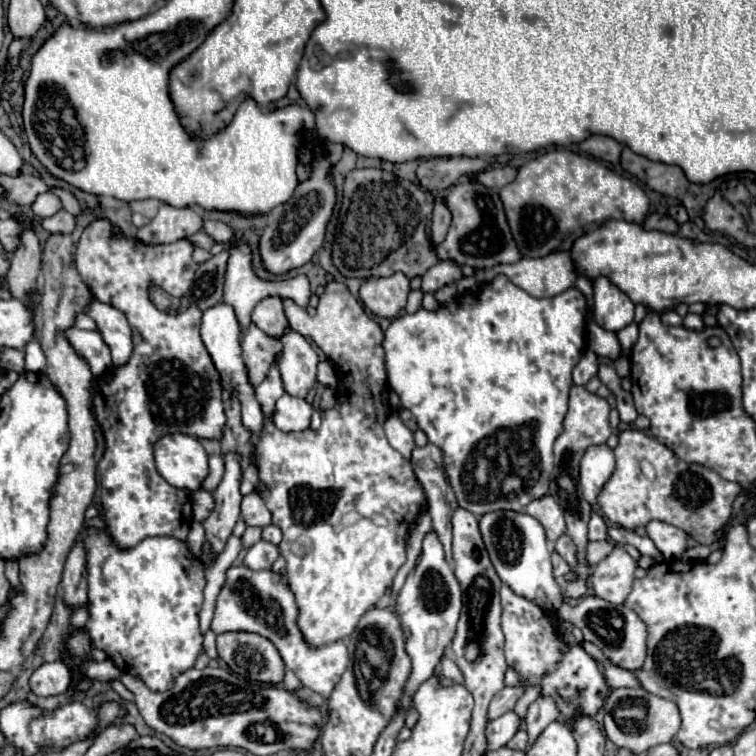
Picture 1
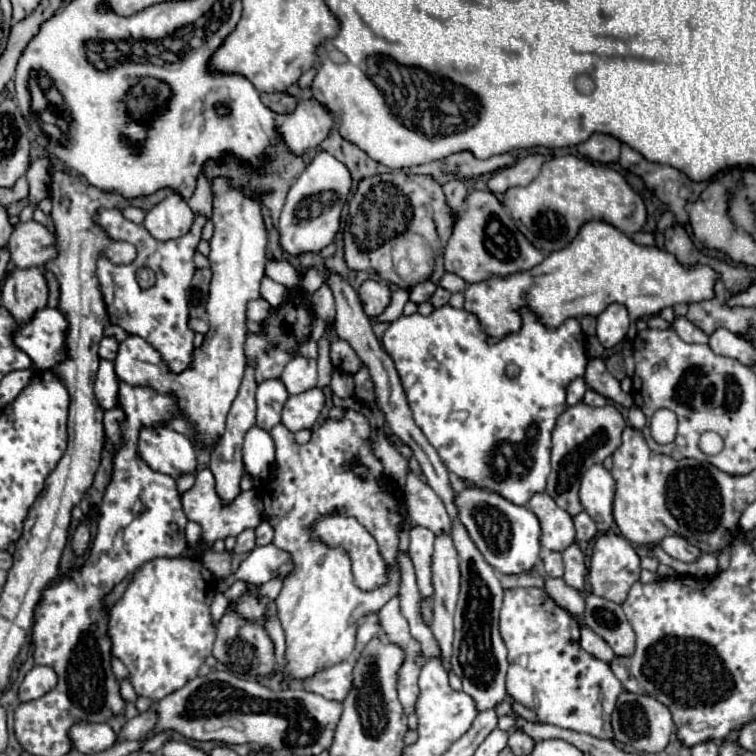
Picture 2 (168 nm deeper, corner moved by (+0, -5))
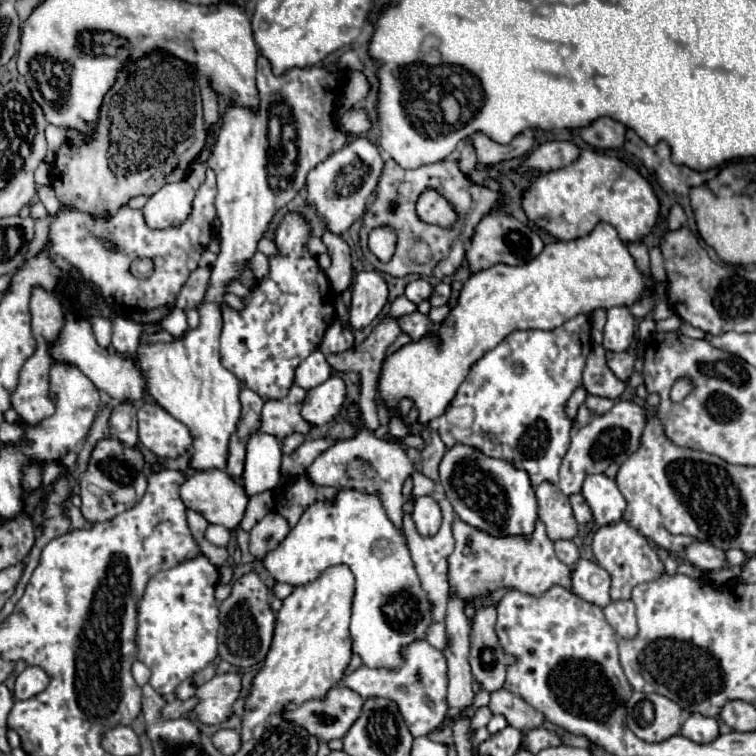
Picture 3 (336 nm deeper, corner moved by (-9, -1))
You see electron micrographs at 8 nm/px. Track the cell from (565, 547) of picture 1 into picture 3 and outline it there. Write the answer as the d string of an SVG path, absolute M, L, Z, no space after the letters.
M581 558L573 570L573 592L595 606L607 606L609 598L609 574L593 560Z

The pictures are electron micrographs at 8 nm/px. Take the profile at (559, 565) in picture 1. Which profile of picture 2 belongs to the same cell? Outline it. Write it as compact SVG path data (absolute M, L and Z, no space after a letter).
M544 552L542 554L542 564L544 564L544 572L548 576L560 578L564 574L564 564L562 564L562 554L560 552Z

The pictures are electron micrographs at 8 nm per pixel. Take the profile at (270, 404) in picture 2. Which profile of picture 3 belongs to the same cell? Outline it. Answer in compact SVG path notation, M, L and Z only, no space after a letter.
M293 384L285 398L267 400L263 406L263 414L261 414L261 430L279 440L291 436L293 432L307 434L311 426L307 422L303 422L303 418L299 414L299 406L301 406L305 394L307 392L303 388Z

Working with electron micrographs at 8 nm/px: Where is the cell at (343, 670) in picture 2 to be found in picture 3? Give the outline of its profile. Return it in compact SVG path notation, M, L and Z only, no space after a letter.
M415 640L401 648L403 666L399 670L359 666L355 672L343 676L343 686L357 692L361 698L385 696L397 702L407 728L413 736L425 736L433 732L447 716L447 664L443 652L431 648L427 640Z

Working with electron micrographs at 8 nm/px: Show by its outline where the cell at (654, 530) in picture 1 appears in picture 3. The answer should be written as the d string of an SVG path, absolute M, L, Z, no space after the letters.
M691 542L687 548L685 548L685 556L687 560L705 570L705 572L711 572L711 570L719 570L723 566L727 566L727 560L725 560L725 552L715 548L713 544L709 542Z

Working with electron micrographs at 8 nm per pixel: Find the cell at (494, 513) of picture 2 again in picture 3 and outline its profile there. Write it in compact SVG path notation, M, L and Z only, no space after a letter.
M453 446L439 464L439 484L453 504L457 516L473 528L491 536L531 536L539 520L535 490L527 472L515 470L511 464L487 458L469 446Z

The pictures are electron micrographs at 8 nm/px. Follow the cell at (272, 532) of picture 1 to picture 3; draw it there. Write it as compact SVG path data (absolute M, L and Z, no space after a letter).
M271 512L263 520L259 520L253 530L249 532L249 548L255 558L263 558L269 550L273 550L289 532L289 524L279 514Z

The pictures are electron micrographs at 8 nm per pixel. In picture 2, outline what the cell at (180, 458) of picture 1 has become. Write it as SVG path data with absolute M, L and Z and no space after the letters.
M168 426L142 428L138 452L152 470L172 478L196 470L196 450L192 440Z

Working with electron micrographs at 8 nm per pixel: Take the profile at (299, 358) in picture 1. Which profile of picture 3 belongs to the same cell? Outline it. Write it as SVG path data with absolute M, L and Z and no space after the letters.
M315 350L313 354L309 354L301 364L299 368L295 370L295 382L303 388L303 390L309 390L309 388L315 388L319 384L323 384L325 380L331 378L331 368L323 356L321 350Z

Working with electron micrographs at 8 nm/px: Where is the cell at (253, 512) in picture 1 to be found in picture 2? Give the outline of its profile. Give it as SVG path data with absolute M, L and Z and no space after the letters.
M208 468L196 472L194 486L190 490L186 490L180 496L180 500L182 500L182 508L184 508L184 514L188 516L188 520L194 520L202 526L202 536L206 540L206 546L196 548L196 552L204 552L206 548L212 546L214 540L220 540L220 538L226 538L226 536L238 536L246 528L256 528L262 522L262 500L258 498L258 494L254 490L240 492L238 498L234 498L234 502L222 506L222 500L216 494L216 488L214 488L214 476Z

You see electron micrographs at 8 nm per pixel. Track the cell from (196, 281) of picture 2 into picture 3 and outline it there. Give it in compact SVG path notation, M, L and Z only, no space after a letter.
M197 268L195 272L191 272L187 284L183 286L181 294L179 294L179 302L177 308L181 310L189 310L189 308L197 308L203 302L207 284L209 284L209 268Z

